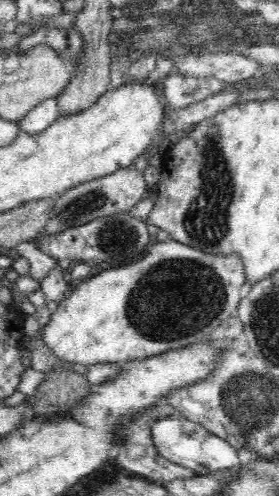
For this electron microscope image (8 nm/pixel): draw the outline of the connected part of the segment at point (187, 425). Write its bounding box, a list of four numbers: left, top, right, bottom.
[151,415,239,476]

